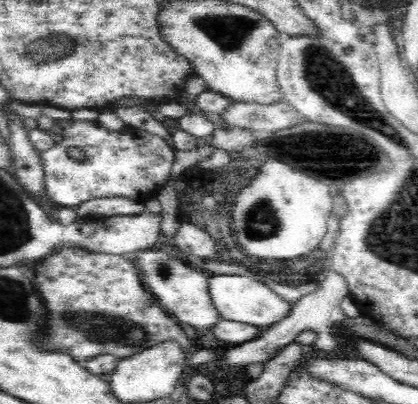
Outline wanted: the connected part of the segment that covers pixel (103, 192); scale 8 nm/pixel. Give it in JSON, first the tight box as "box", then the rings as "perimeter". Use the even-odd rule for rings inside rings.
{"box":[40,117,176,208],"perimeter":[[[72,117],[70,120],[76,121],[76,124],[63,130],[62,142],[54,143],[50,148],[40,153],[40,160],[44,163],[44,192],[48,194],[48,198],[52,202],[62,204],[62,207],[76,208],[78,204],[91,198],[107,196],[146,200],[152,194],[158,196],[158,188],[162,188],[162,184],[169,182],[176,154],[174,154],[174,147],[169,138],[166,137],[162,140],[163,133],[150,134],[142,128],[128,130],[128,132],[112,132],[108,128],[102,128],[102,125],[92,124],[92,121],[77,120]],[[70,146],[82,148],[86,158],[84,160],[72,160],[72,156],[66,154],[66,148],[70,148]]]}

